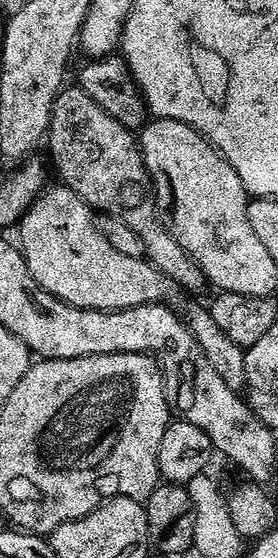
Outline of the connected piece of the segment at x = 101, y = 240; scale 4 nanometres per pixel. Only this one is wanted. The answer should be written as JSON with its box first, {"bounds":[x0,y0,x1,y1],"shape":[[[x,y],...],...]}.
{"bounds":[17,185,247,392],"shape":[[[62,185],[50,187],[48,186],[32,201],[31,208],[17,224],[17,232],[19,231],[17,243],[23,252],[23,260],[33,281],[37,281],[41,289],[53,293],[53,297],[74,307],[87,307],[91,311],[124,311],[142,303],[166,303],[187,324],[193,337],[201,345],[209,365],[213,365],[213,369],[221,373],[221,381],[225,381],[229,389],[242,392],[247,385],[244,348],[238,347],[236,343],[229,341],[229,337],[225,337],[225,333],[221,333],[221,325],[213,321],[210,310],[195,300],[198,298],[192,297],[169,277],[165,277],[165,273],[161,273],[148,263],[146,258],[125,257],[125,253],[113,249],[113,245],[109,245],[109,241],[105,241],[105,237],[100,233],[96,220],[94,218],[91,220],[92,208],[88,207],[86,201],[77,193]]]}

